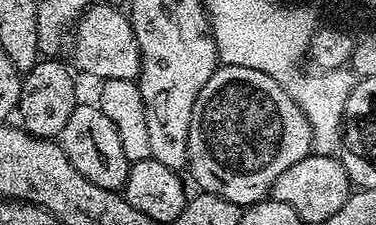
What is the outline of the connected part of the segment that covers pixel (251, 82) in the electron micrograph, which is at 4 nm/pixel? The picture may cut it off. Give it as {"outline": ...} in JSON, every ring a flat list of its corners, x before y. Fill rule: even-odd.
{"outline":[[221,65,218,66,215,73,211,73,211,77,207,79,207,85,203,85,203,89,199,89,199,97,195,101,195,109,191,113,191,125,187,137,187,153,189,154,187,171,193,174,194,181,201,186,198,188,204,194,218,195,242,209,249,207,252,203,260,203,272,192,279,175,286,172,287,169,291,169,291,165,295,165,295,161,303,161,303,157,307,157,313,150,313,130,307,117,301,112,297,102,286,93,285,88,280,83,276,83,267,73,259,73,259,69,247,69,243,65]]}

